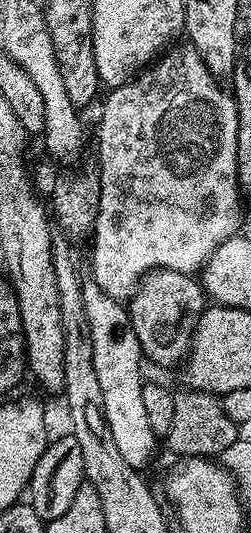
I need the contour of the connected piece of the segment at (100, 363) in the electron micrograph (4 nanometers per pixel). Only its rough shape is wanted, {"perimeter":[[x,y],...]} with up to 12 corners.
{"perimeter":[[91,277],[81,292],[105,420],[142,470],[159,437],[144,411],[144,351],[129,310]]}

